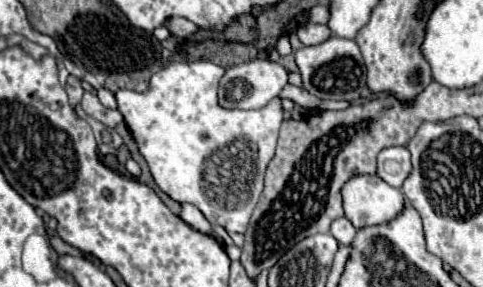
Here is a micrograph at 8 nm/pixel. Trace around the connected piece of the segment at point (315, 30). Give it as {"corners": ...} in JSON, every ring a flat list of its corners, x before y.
{"corners":[[305,24,297,30,297,36,305,46,315,46,325,42,331,36,331,30,329,26,321,26,321,24]]}

